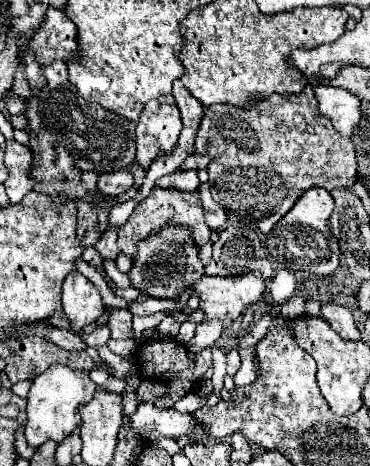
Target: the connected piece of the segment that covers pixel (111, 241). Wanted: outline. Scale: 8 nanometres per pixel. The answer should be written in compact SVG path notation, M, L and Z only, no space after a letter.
M116 226L102 232L102 238L96 242L96 250L102 254L102 258L112 258L114 260L118 256L120 250L118 250L116 240L118 240L118 228Z

